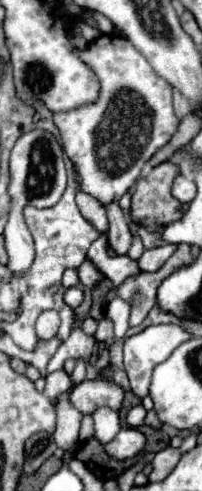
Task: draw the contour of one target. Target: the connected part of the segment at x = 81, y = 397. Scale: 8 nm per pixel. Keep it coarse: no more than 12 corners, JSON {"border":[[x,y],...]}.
{"border":[[104,378],[84,380],[70,392],[82,414],[100,406],[118,410],[124,390]]}

